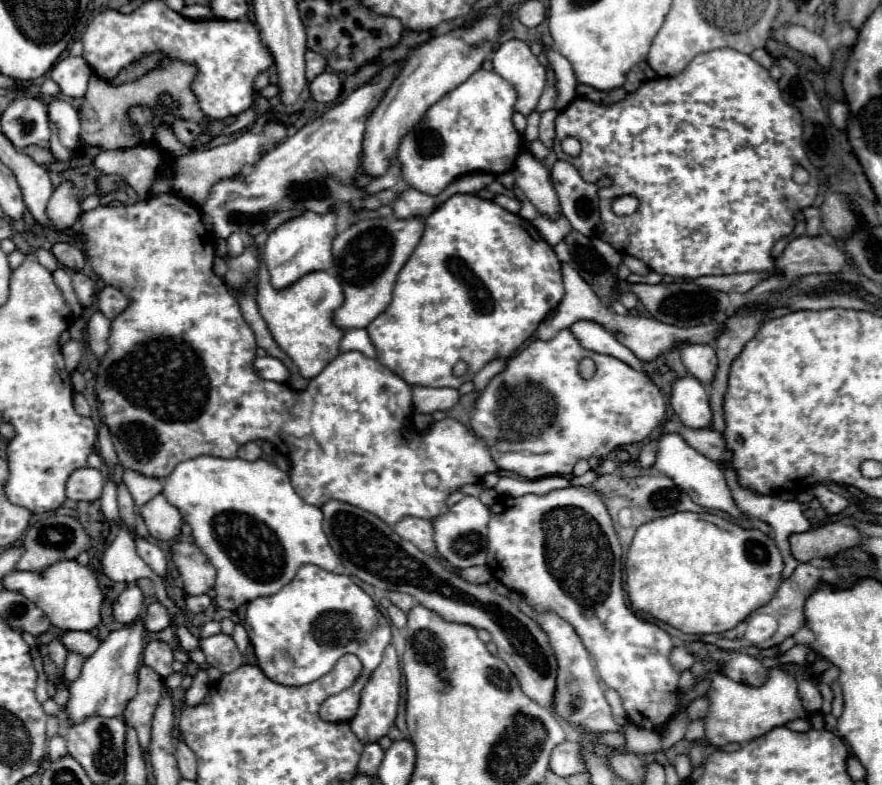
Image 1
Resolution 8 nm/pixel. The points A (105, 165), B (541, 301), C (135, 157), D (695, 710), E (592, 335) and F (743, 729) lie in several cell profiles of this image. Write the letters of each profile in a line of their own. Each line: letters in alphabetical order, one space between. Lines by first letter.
A C
B
D
E
F

